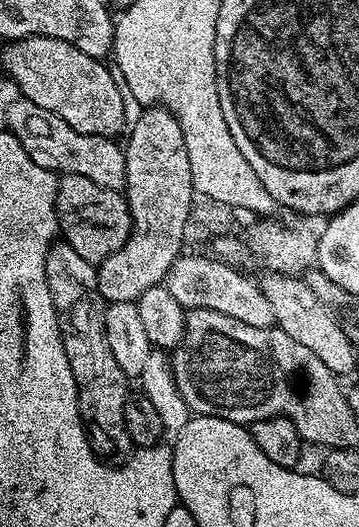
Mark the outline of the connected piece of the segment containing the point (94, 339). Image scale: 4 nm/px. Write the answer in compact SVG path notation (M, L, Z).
M54 242L50 248L45 249L47 258L45 259L45 286L51 294L51 302L55 306L55 314L59 322L59 334L63 338L63 354L67 354L67 363L71 365L71 378L75 378L75 390L77 391L77 401L79 402L79 414L81 420L85 424L85 432L89 435L89 444L94 452L102 458L113 458L109 456L121 456L125 458L130 455L131 449L134 447L131 438L127 434L127 426L125 425L125 403L131 395L130 377L123 374L123 370L119 370L119 362L115 362L115 354L111 354L111 346L107 346L107 334L105 333L105 310L107 302L103 298L103 294L99 294L99 278L97 277L97 269L91 263L87 262L87 258L82 258L77 251L71 250L71 246L64 242Z

